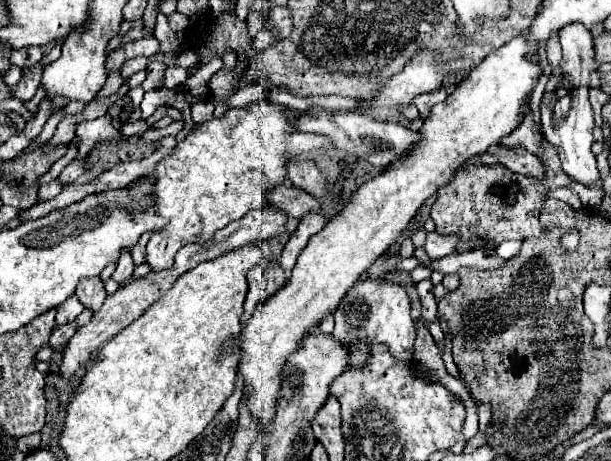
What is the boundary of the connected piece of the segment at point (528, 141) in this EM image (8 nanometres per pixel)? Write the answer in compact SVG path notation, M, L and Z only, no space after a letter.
M539 44L540 64L543 68L543 74L534 88L532 98L530 100L530 112L524 117L521 125L516 128L511 134L502 138L499 144L512 147L523 146L527 151L533 153L540 159L544 151L544 137L541 132L540 122L540 106L541 99L545 92L546 84L552 72L552 67L547 60L546 44Z

